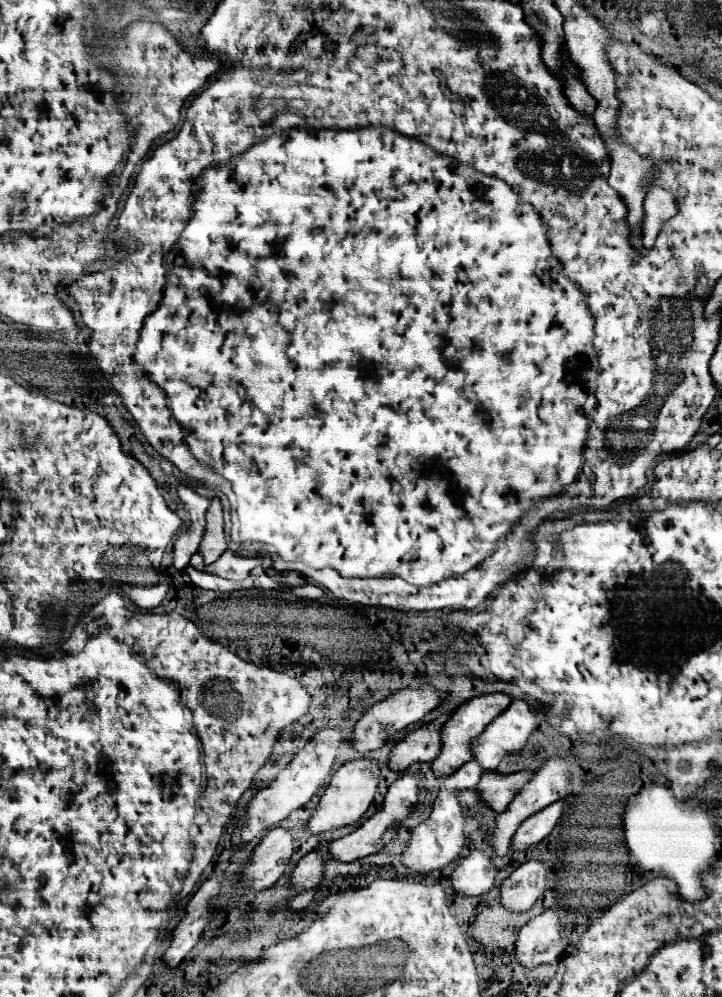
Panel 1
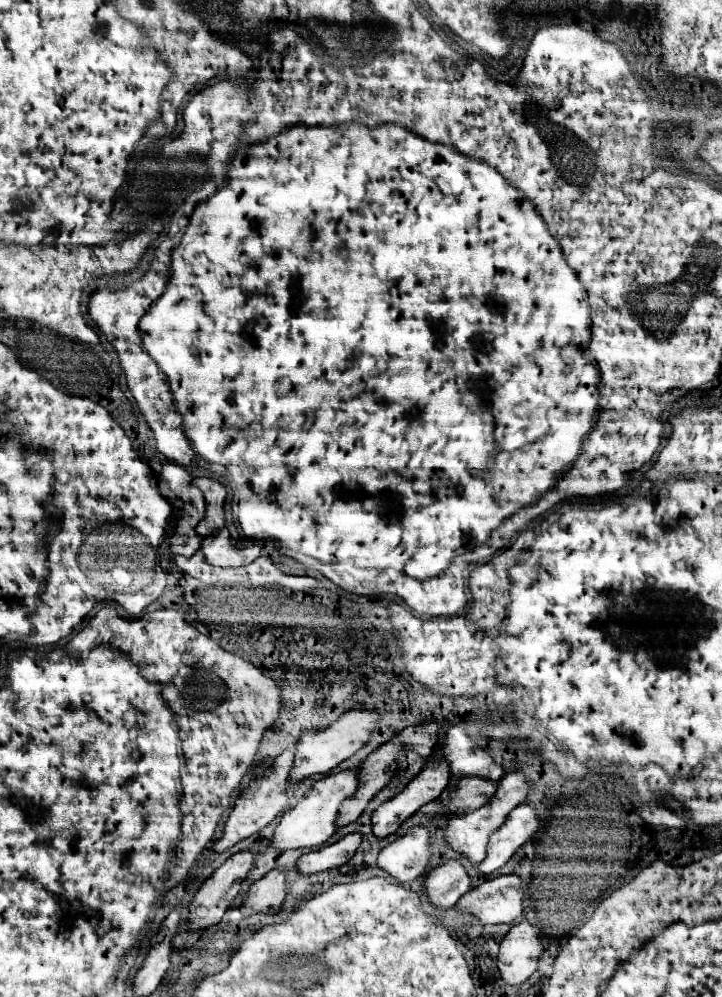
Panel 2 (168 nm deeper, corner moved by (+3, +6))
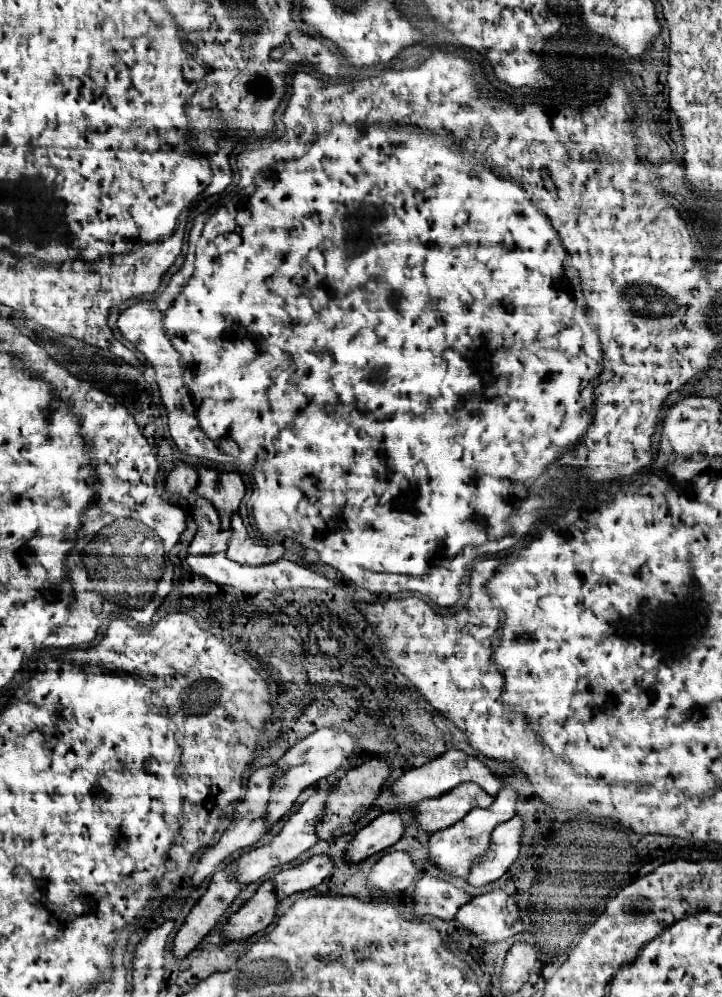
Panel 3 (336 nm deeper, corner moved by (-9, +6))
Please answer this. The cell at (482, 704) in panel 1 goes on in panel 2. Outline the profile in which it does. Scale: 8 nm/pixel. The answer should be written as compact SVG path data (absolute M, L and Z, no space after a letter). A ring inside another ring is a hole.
M440 731L440 733L438 733L438 745L434 747L434 755L424 763L422 771L406 785L406 789L404 789L402 793L398 793L394 799L390 799L390 801L386 801L384 805L380 805L380 807L374 811L374 815L372 815L372 831L374 831L376 837L384 839L384 837L396 833L396 829L398 829L414 811L418 811L418 809L420 809L422 805L426 805L428 801L438 799L440 793L446 789L448 779L450 779L450 767L448 767L448 761L444 759L444 755L442 755L444 735L446 735L446 731Z

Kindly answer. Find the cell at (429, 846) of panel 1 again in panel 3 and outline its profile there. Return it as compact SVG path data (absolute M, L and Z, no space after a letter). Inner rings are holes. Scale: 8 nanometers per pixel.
M404 851L386 853L370 871L368 887L374 893L404 893L414 879L418 877L418 869L412 859Z

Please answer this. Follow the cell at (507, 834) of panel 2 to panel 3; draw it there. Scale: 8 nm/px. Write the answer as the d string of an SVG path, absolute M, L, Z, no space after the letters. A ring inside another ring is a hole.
M512 817L506 823L500 823L490 837L490 849L472 863L470 873L466 881L472 887L488 885L496 879L500 879L506 869L516 861L520 853L520 831L522 831L522 819Z

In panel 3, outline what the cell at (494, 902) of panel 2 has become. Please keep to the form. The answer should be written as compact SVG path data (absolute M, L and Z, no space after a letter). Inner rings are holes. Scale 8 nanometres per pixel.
M502 889L470 899L460 907L456 921L482 943L498 943L524 931L518 905Z

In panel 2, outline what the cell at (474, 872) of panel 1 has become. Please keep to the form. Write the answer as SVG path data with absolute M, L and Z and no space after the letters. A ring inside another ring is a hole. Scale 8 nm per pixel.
M458 859L444 861L442 865L434 867L426 877L426 893L430 901L442 909L454 907L456 901L470 889L470 875Z

